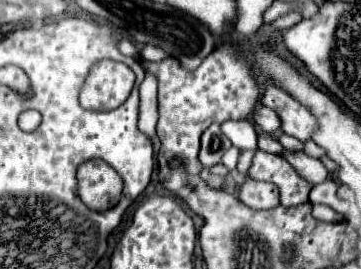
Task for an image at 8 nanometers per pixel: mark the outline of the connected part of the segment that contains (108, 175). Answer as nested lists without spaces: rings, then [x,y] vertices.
[[[89,160],[79,168],[79,196],[91,210],[113,208],[119,192],[117,172],[103,160]]]

